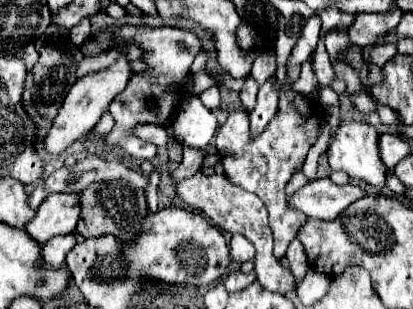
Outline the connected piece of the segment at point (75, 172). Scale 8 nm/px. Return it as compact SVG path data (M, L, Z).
M86 157L78 161L74 167L62 167L54 171L50 177L46 177L32 193L30 193L30 205L34 209L40 207L40 203L50 193L80 193L90 183L96 181L108 181L108 179L122 179L138 187L146 187L146 177L140 171L134 171L122 163L110 163L98 157Z

